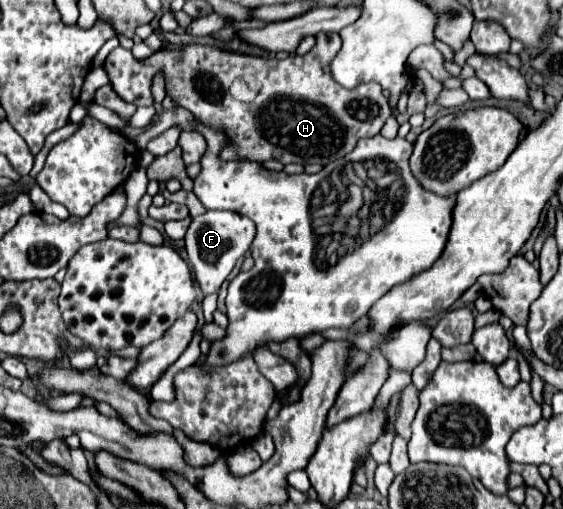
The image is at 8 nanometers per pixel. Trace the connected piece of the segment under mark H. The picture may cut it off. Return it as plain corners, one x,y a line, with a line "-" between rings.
316,36
316,46
306,54
290,54
286,60
276,58
258,58
258,56
244,56
226,52
216,46
202,46
202,44
186,44
186,46
172,46
170,50
158,50
148,60
136,60
130,50
118,46
106,58
106,72
114,92
134,104
134,106
152,106
154,98
150,92
152,76
156,70
166,72
166,90
170,92
172,100
180,106
186,106
198,120
204,124
222,128
226,136
230,136
230,144
222,150
222,160
280,160
282,164
322,164
334,162
344,158
348,152
354,150
360,138
372,138
380,132
384,122
390,116
388,98
382,94
378,84
360,84
358,88
346,90
340,84
330,80
330,58
340,48
340,36

